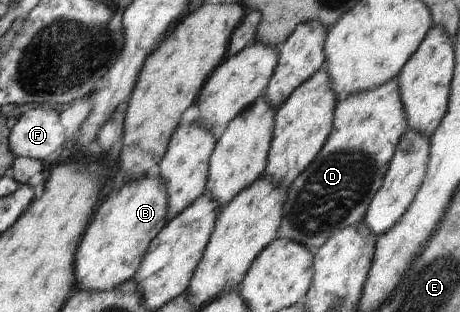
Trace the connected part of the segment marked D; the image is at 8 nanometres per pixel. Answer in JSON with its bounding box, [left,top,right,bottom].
[279,77,408,255]

